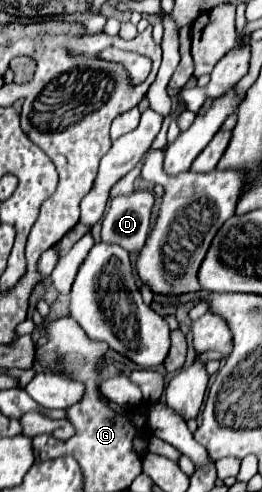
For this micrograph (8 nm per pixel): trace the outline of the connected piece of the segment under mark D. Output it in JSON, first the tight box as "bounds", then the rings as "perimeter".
{"bounds":[101,191,151,253],"perimeter":[[[133,191],[131,195],[111,199],[101,225],[101,241],[121,245],[129,253],[141,251],[149,235],[151,207],[151,191]]]}

